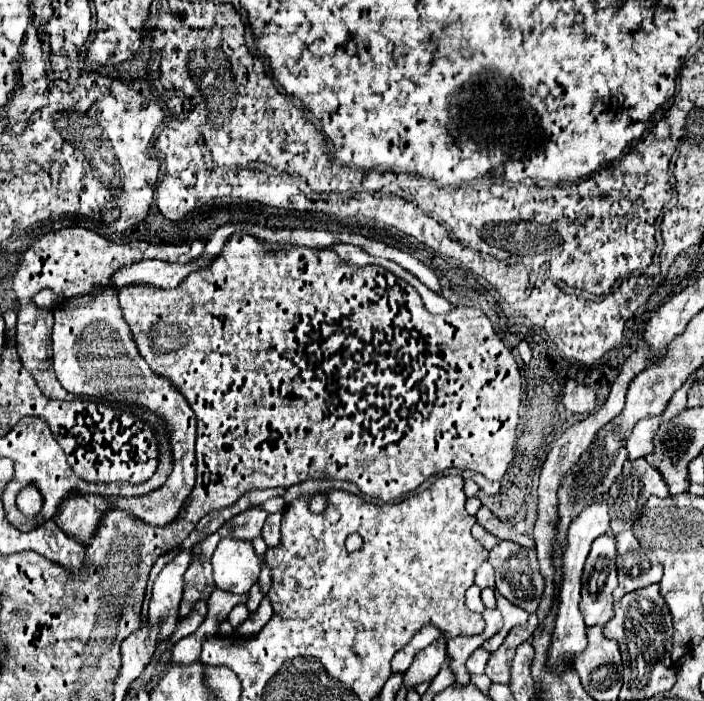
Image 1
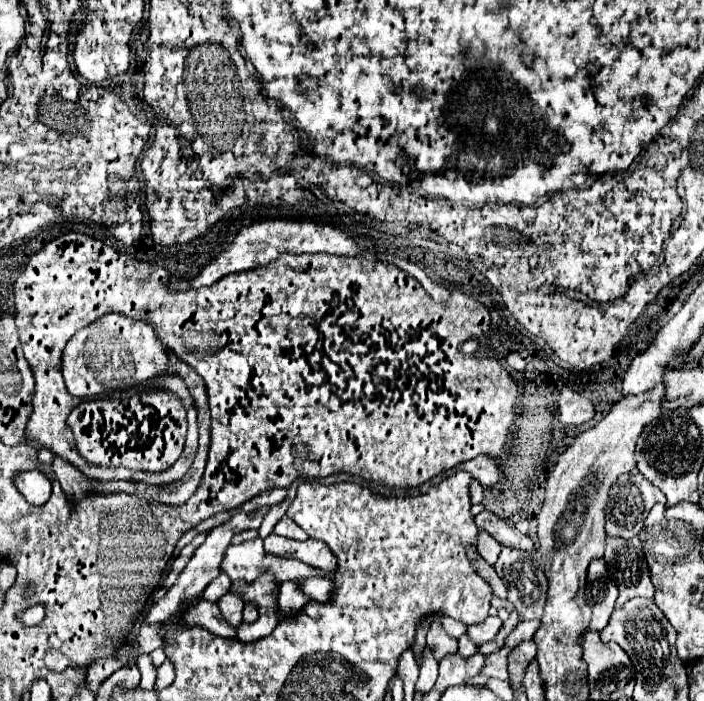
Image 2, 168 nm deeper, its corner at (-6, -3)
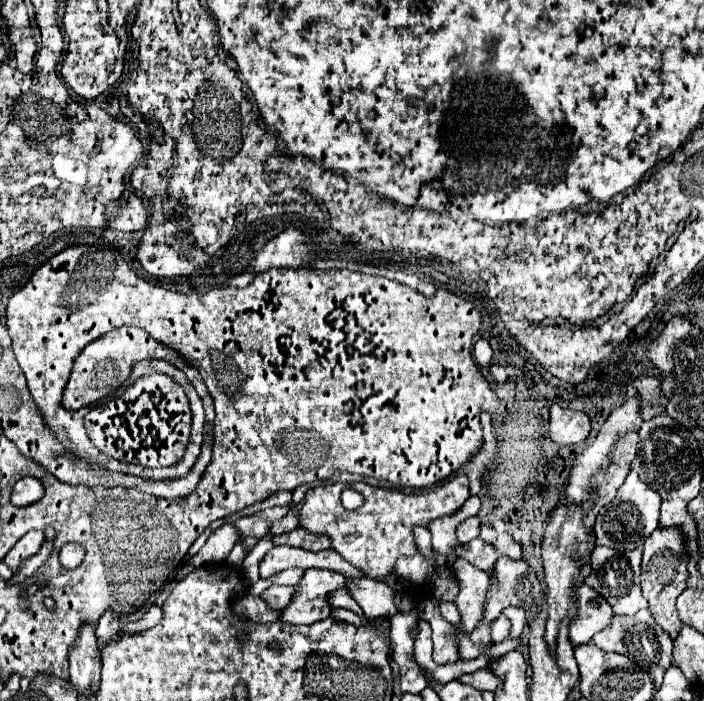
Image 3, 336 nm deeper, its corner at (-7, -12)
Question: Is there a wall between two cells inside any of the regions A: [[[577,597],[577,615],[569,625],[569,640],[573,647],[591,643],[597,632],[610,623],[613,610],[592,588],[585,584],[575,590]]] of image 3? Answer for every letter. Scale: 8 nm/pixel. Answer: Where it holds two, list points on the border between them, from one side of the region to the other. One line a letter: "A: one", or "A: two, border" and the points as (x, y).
A: one

